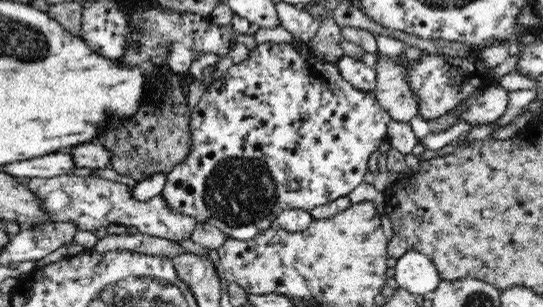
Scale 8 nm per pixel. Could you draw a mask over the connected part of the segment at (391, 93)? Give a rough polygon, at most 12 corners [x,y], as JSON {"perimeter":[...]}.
{"perimeter":[[378,50],[373,94],[391,121],[422,115],[406,66]]}

